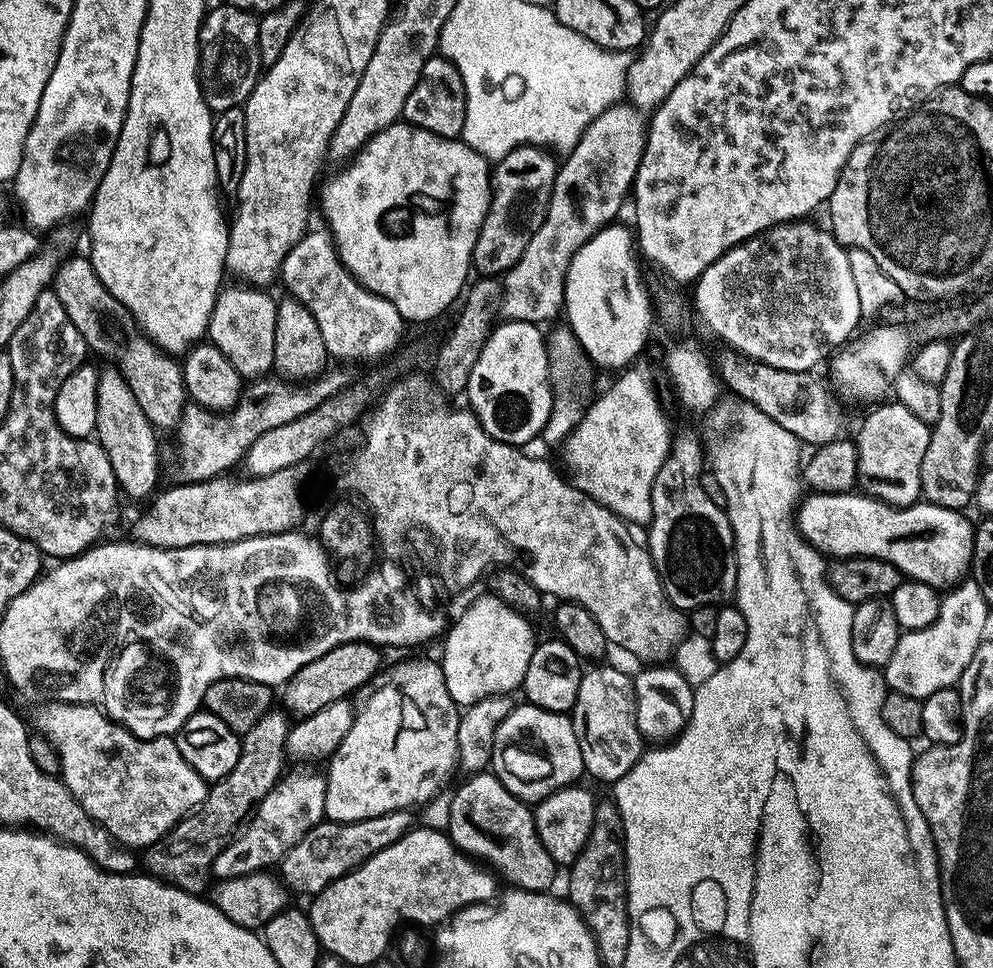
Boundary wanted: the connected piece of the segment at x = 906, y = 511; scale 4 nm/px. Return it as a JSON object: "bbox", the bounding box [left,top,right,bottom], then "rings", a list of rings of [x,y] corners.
{"bbox":[798,491,976,590],"rings":[[[851,491],[812,492],[803,497],[798,508],[798,531],[817,552],[828,558],[869,556],[875,560],[885,560],[893,564],[907,579],[928,584],[937,590],[951,589],[969,575],[976,533],[973,521],[968,521],[963,516],[963,511],[946,509],[927,502],[896,508],[865,494],[854,495]]]}

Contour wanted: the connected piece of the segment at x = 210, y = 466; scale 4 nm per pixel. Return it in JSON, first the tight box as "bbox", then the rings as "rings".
{"bbox":[164,370,349,485],"rings":[[[325,370],[316,379],[299,386],[293,386],[280,378],[253,380],[243,389],[236,407],[227,414],[211,412],[200,404],[185,403],[184,412],[174,425],[176,446],[164,458],[164,472],[168,474],[168,482],[175,485],[194,484],[228,474],[236,463],[240,464],[245,459],[251,446],[262,434],[286,422],[293,422],[299,415],[309,414],[330,395],[349,384],[349,375],[332,371]]]}

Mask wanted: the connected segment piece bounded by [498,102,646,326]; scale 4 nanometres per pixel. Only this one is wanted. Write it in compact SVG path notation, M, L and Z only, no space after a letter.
M617 102L607 108L586 130L580 135L580 144L600 144L600 164L587 164L580 154L567 157L565 164L561 163L556 169L556 181L550 194L550 202L546 206L546 218L532 234L522 258L513 268L507 269L502 276L502 287L498 301L498 312L505 321L521 320L527 324L543 325L543 320L552 320L561 315L564 306L564 283L570 262L574 254L601 228L613 223L624 204L624 199L629 199L634 188L636 171L644 153L646 139L646 116L636 108L631 108L628 102Z

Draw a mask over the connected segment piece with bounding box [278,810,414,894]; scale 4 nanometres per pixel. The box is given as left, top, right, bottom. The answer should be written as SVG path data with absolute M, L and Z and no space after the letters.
M405 810L349 824L318 823L284 855L278 865L279 875L293 893L321 892L327 884L354 871L359 864L364 864L374 854L378 854L378 850L386 850L386 846L398 842L398 838L405 836L413 827L412 815L411 811Z

